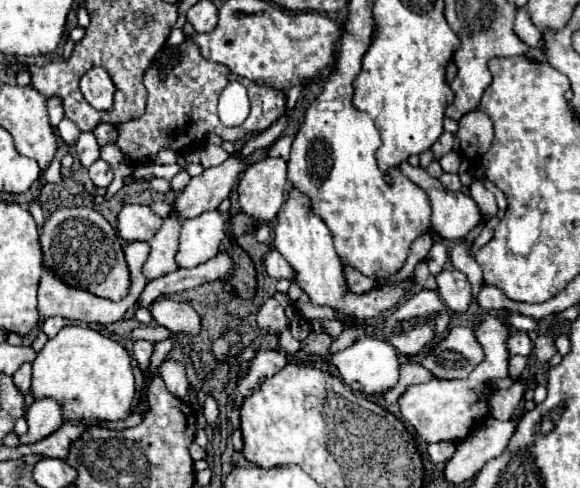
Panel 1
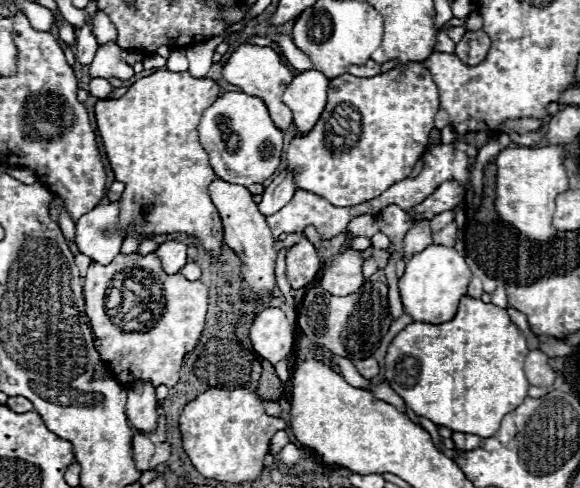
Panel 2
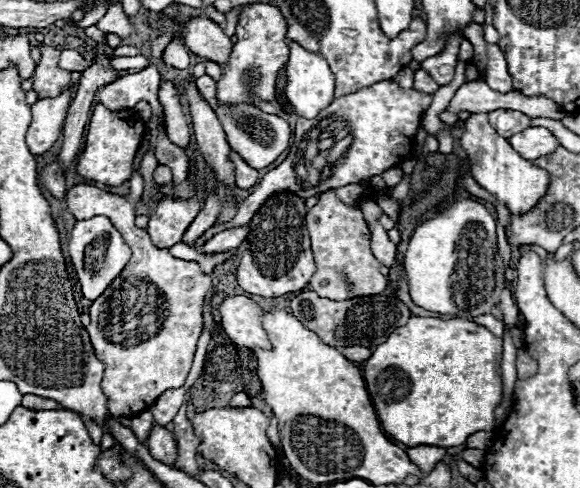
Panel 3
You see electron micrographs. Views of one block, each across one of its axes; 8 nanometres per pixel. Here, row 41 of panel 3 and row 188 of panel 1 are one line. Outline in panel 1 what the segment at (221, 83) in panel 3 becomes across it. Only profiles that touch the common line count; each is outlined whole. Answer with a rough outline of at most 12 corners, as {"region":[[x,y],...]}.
{"region":[[266,156],[238,182],[238,204],[272,220],[284,204],[286,160]]}

